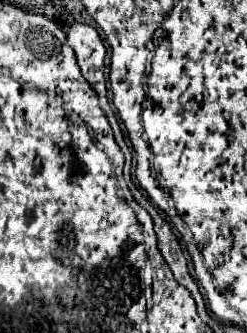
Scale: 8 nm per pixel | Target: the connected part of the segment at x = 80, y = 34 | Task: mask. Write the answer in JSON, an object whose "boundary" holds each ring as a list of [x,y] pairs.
{"boundary":[[[74,23],[68,33],[68,45],[74,49],[82,75],[100,97],[100,107],[110,107],[104,85],[104,45],[98,31],[86,23]]]}

